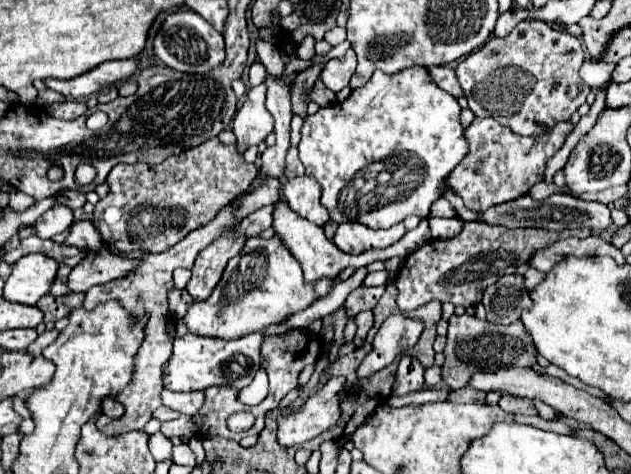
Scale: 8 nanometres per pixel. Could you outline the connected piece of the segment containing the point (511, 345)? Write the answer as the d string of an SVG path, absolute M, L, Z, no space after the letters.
M453 314L449 318L445 364L441 368L441 378L451 390L459 390L467 386L473 372L489 372L489 370L509 368L509 366L527 368L535 364L535 356L537 356L537 350L533 346L533 340L525 332L519 320L509 326L495 326L471 314L463 314L463 316Z

